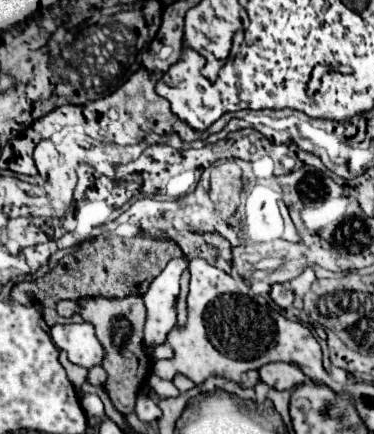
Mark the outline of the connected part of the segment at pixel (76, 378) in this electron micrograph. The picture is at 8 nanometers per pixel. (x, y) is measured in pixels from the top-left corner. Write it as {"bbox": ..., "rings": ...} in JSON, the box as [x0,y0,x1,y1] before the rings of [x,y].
{"bbox":[60,352,88,396],"rings":[[[60,352],[60,362],[62,362],[62,366],[66,368],[66,374],[68,374],[70,382],[74,384],[74,388],[76,388],[76,390],[78,390],[78,394],[82,396],[82,392],[80,392],[80,386],[82,386],[82,382],[86,380],[88,372],[86,372],[82,366],[76,366],[76,364],[68,362],[68,356],[66,356],[64,352]]]}

